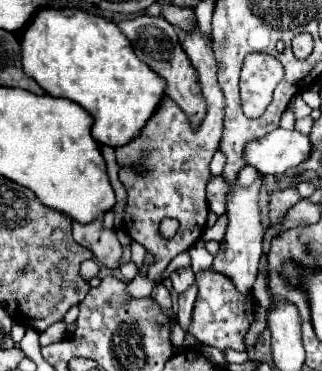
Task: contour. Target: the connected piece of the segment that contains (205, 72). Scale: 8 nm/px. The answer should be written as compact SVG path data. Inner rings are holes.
M195 28L195 32L189 34L185 32L177 32L177 34L181 46L191 58L191 64L199 72L199 82L207 102L207 116L203 124L195 132L187 116L181 112L181 108L169 96L165 96L151 122L143 128L141 136L137 136L131 144L115 148L117 164L119 164L119 180L129 194L123 228L135 242L145 246L145 250L153 254L153 264L147 266L147 274L153 280L159 280L167 264L177 254L191 248L191 244L195 244L195 240L199 240L203 234L207 214L209 214L207 200L205 200L209 164L215 150L219 148L219 136L223 128L223 92L219 92L217 64L211 52L211 40L205 38L199 28ZM137 172L145 172L145 176L139 176ZM163 218L179 220L179 230L171 240L165 240L159 234L159 222Z

